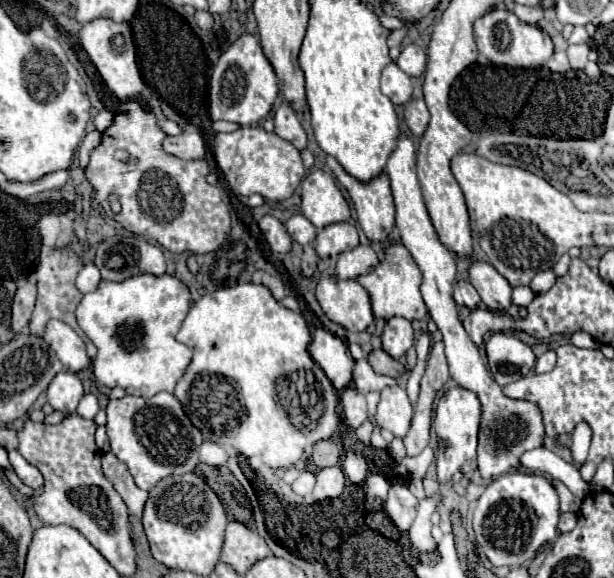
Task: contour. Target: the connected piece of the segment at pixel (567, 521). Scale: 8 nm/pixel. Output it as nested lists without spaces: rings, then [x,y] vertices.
[[[566,512],[560,516],[560,522],[558,522],[558,530],[560,532],[570,532],[574,526],[576,526],[576,520],[578,516],[574,512]]]

